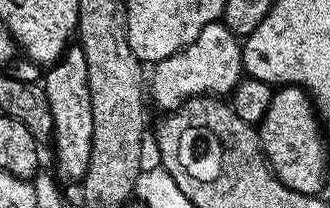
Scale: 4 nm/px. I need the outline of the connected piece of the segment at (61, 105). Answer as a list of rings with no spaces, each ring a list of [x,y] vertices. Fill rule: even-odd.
[[[79,44],[70,45],[59,60],[43,71],[42,85],[50,100],[50,112],[54,120],[51,145],[56,146],[55,173],[65,183],[79,183],[88,172],[94,136],[94,108],[90,104],[86,56]]]

